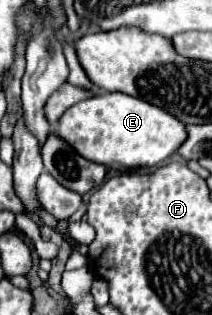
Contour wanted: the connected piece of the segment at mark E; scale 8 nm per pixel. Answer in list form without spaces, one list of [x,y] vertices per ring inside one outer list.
[[[100,93],[76,103],[58,119],[52,131],[78,155],[110,169],[154,167],[186,141],[186,127],[176,117],[126,93]]]

